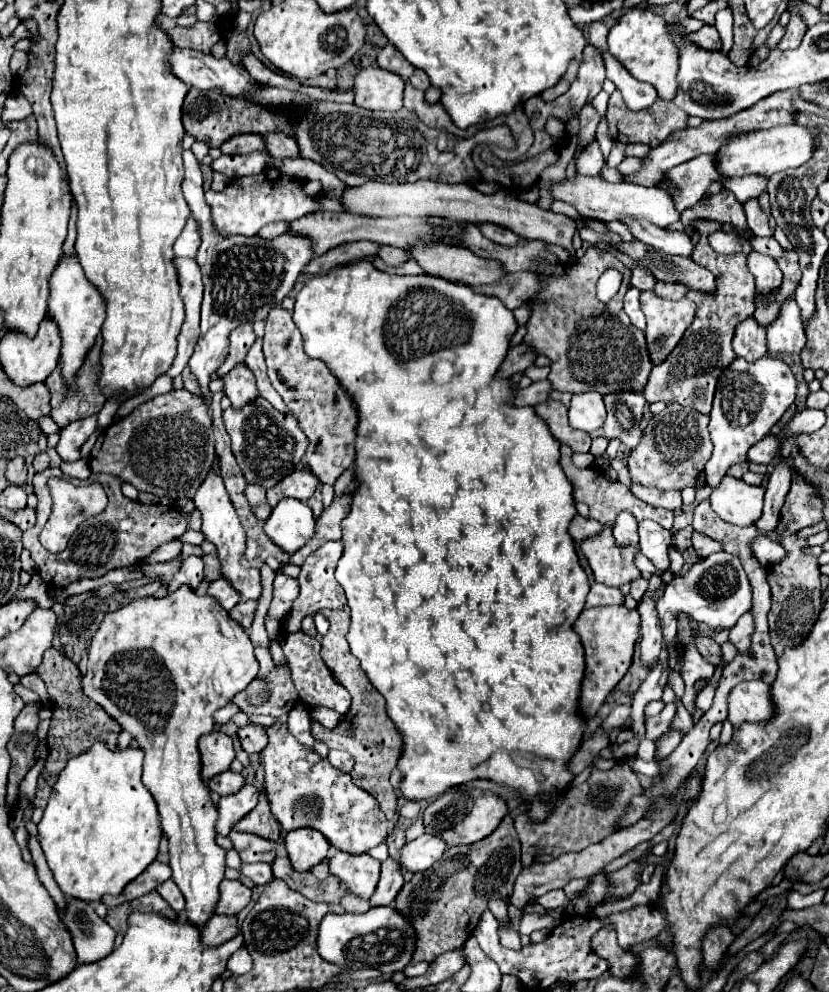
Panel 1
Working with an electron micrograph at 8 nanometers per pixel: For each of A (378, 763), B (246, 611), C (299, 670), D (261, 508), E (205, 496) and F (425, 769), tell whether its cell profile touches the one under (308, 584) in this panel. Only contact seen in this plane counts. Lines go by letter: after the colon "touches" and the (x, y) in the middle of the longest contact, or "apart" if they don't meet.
A: touches (331, 608)
B: apart
C: touches (291, 632)
D: apart
E: apart
F: touches (335, 570)

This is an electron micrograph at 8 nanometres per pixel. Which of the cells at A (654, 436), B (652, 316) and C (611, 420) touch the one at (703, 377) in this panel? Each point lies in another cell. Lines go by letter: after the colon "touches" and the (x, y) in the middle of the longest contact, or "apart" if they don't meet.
A: touches (688, 406)
B: touches (684, 331)
C: touches (644, 398)

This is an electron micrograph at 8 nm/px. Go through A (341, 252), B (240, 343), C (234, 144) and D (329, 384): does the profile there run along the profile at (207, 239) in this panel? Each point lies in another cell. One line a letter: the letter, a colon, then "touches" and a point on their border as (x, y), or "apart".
A: touches (305, 266)
B: touches (229, 342)
C: apart
D: touches (271, 310)

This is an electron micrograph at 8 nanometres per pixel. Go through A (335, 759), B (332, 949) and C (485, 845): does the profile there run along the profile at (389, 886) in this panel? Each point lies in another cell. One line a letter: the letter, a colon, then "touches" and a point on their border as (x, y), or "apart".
A: apart
B: touches (382, 905)
C: touches (398, 893)

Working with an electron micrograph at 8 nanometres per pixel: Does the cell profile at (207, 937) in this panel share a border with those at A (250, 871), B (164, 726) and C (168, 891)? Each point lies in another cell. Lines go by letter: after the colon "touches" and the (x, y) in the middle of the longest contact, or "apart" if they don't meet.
A: apart
B: touches (208, 921)
C: apart

